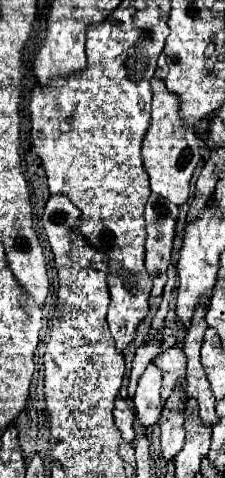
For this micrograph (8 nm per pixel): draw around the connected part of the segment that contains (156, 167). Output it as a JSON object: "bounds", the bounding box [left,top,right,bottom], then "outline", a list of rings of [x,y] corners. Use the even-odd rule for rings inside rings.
{"bounds":[142,93,200,205],"outline":[[[154,93],[152,123],[142,143],[142,159],[150,175],[152,191],[162,195],[174,205],[184,205],[190,197],[190,179],[200,161],[200,147],[194,129],[184,127],[176,113],[176,97],[160,97],[160,95],[166,93]]]}

